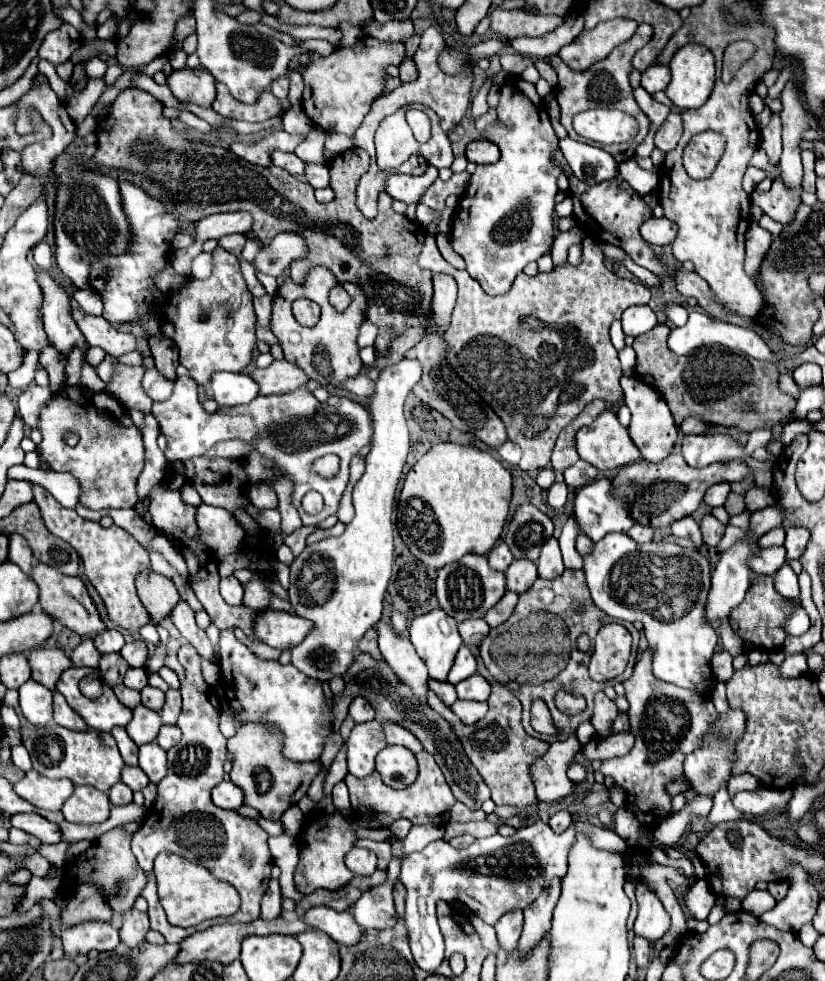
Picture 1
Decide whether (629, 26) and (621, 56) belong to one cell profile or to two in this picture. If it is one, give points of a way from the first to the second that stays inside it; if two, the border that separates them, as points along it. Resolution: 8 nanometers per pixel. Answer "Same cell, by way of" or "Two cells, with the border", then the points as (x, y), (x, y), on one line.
Two cells, with the border (558, 54), (572, 71), (587, 71), (594, 63), (607, 59), (608, 55), (616, 47), (631, 39), (632, 35), (637, 31), (639, 24)

